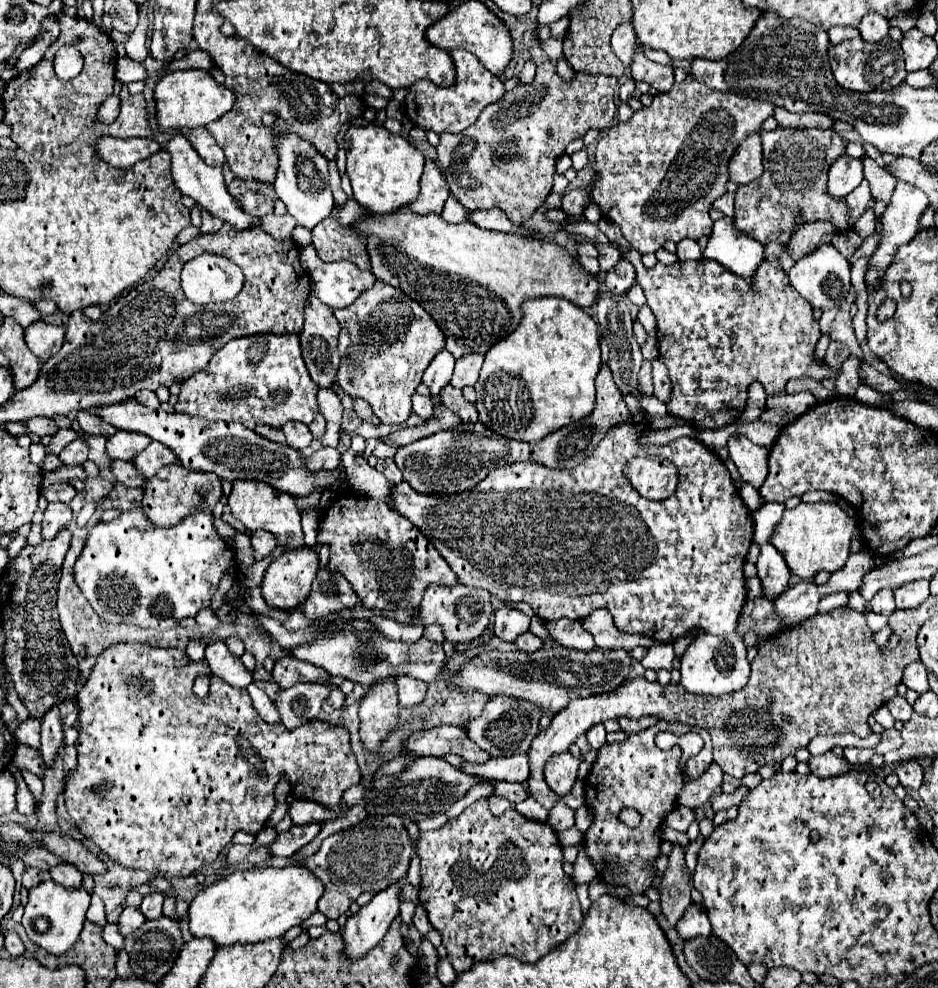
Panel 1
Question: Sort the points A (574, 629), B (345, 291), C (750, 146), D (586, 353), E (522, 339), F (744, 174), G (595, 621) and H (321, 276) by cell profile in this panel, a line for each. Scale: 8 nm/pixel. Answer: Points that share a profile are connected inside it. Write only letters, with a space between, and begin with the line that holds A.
A
B H
C F
D E
G

